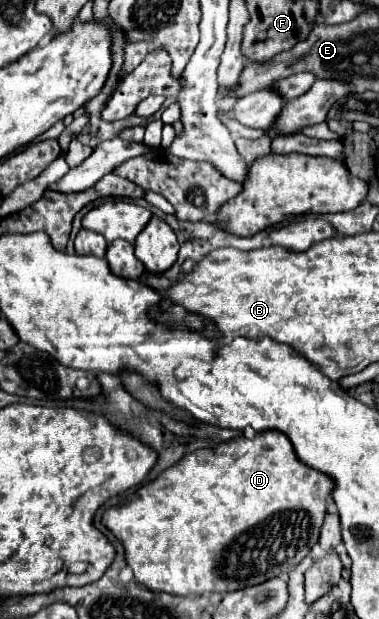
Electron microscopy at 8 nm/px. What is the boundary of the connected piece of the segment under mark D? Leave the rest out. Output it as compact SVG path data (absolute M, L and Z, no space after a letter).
M266 430L252 440L238 436L216 448L186 454L156 480L144 484L136 500L108 508L102 522L122 540L126 562L138 584L154 592L178 596L204 592L224 594L284 576L298 566L320 538L320 528L326 518L326 500L332 490L334 480L300 462L286 434Z

